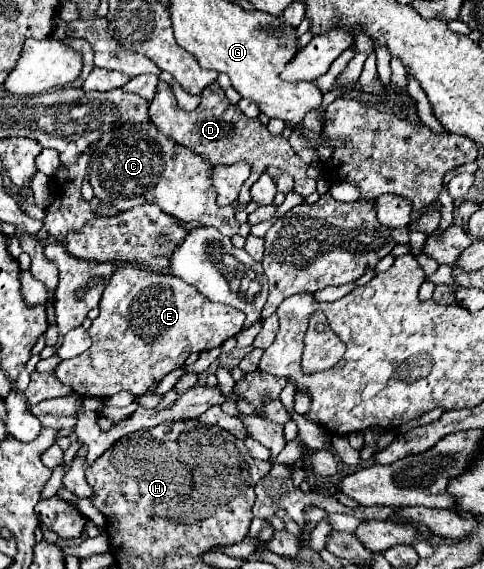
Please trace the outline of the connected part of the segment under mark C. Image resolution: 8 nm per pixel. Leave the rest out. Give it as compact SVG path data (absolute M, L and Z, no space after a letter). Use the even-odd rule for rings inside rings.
M145 122L143 126L123 126L123 130L103 134L93 146L95 154L91 154L89 182L95 196L111 200L117 210L125 212L149 202L157 204L165 214L179 222L201 222L203 226L217 228L229 238L239 232L235 208L217 206L215 202L215 190L209 178L211 164L185 146L171 142L165 134L159 134L151 122Z

